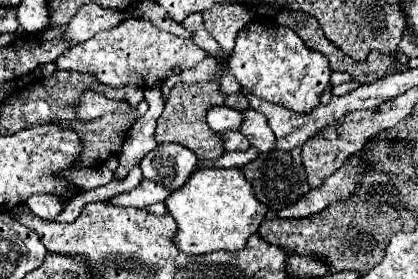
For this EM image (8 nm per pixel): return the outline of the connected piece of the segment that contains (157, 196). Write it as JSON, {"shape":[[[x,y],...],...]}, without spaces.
{"shape":[[[141,181],[141,185],[137,189],[133,189],[131,193],[123,193],[123,195],[115,195],[111,197],[107,203],[111,205],[133,205],[133,207],[147,207],[151,203],[159,203],[165,201],[169,197],[169,189],[165,189],[163,185],[157,185],[157,181]]]}

